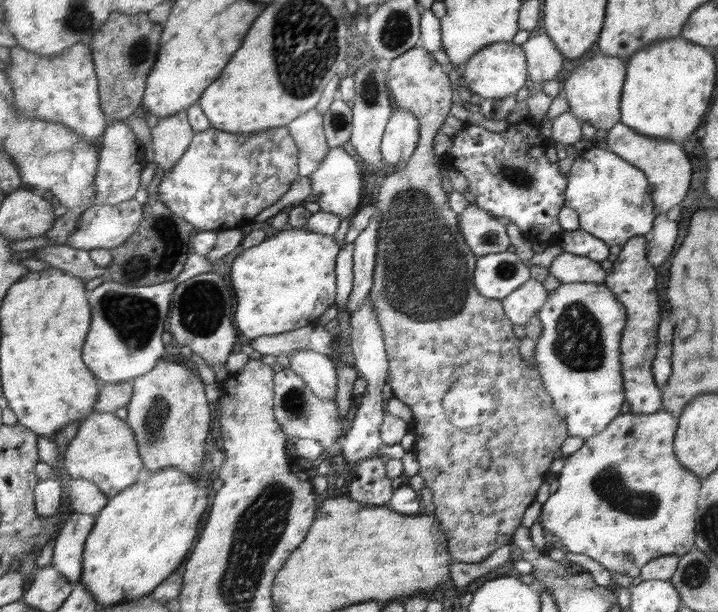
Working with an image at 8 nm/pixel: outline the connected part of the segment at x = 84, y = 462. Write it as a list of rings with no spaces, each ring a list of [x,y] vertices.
[[[94,412],[80,422],[78,433],[68,444],[63,463],[64,472],[67,472],[70,477],[94,481],[108,500],[141,479],[144,469],[143,458],[140,457],[132,427],[115,413],[104,412]]]

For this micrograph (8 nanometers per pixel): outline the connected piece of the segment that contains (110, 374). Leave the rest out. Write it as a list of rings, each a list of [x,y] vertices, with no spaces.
[[[106,279],[88,295],[92,306],[92,332],[84,344],[84,362],[102,384],[133,381],[160,361],[158,356],[164,352],[160,340],[162,326],[171,310],[175,290],[176,286],[170,282],[134,287]]]

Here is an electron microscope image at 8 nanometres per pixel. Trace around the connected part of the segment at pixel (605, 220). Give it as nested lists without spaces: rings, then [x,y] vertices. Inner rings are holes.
[[[594,146],[575,157],[570,167],[566,204],[578,213],[579,228],[596,235],[608,246],[623,245],[652,230],[655,212],[644,212],[644,200],[651,188],[644,171],[608,148]]]

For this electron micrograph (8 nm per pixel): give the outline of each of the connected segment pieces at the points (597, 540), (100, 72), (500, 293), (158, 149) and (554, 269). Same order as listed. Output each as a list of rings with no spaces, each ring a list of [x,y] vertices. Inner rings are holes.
[[[657,411],[653,414],[634,414],[626,412],[616,417],[602,433],[596,437],[591,437],[585,440],[584,446],[571,456],[564,457],[565,463],[560,473],[553,473],[552,480],[558,482],[558,489],[550,495],[548,500],[542,505],[542,523],[544,529],[548,530],[554,535],[558,545],[564,551],[574,553],[586,554],[592,560],[600,562],[604,568],[622,574],[628,575],[632,578],[639,576],[643,570],[643,566],[655,558],[664,557],[670,553],[681,557],[695,546],[694,542],[694,512],[697,512],[697,501],[700,490],[700,476],[692,473],[687,467],[681,463],[675,455],[673,449],[673,439],[678,432],[678,418],[668,411]]]
[[[116,11],[108,17],[106,25],[102,26],[92,38],[91,50],[96,50],[95,71],[98,79],[98,94],[104,90],[104,114],[114,121],[126,121],[128,116],[142,104],[142,94],[144,94],[144,84],[146,78],[151,74],[158,54],[158,42],[160,42],[162,26],[154,24],[148,20],[148,13],[140,12],[134,14],[124,14]]]
[[[500,251],[480,257],[476,262],[474,282],[480,294],[501,301],[530,277],[529,263],[521,261],[515,252]]]
[[[180,111],[168,117],[159,118],[151,130],[156,164],[167,172],[176,166],[180,157],[188,150],[195,138],[195,129],[187,118],[186,111]]]
[[[566,251],[554,258],[548,272],[558,278],[561,284],[572,282],[604,283],[604,278],[606,278],[606,270],[595,259]]]

